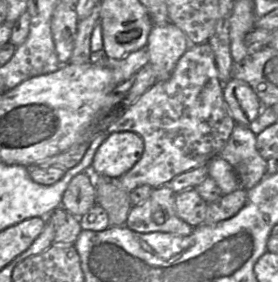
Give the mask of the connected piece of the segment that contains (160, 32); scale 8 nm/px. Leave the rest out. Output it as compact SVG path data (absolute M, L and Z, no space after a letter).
M168 22L163 26L153 26L146 48L157 82L166 81L172 76L177 62L189 45L185 33L175 24Z

